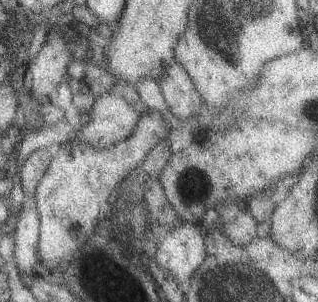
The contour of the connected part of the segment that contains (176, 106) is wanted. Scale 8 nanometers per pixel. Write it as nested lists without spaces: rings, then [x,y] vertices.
[[[170,63],[166,67],[164,75],[158,79],[158,88],[168,111],[175,118],[184,119],[199,111],[200,95],[180,65]]]

